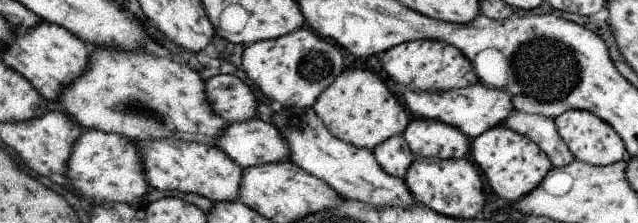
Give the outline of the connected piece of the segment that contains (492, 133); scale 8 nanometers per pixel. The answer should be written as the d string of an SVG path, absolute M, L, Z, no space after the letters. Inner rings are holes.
M503 124L477 136L471 150L474 162L480 166L492 190L508 202L516 202L531 193L553 167L548 155L537 144Z

